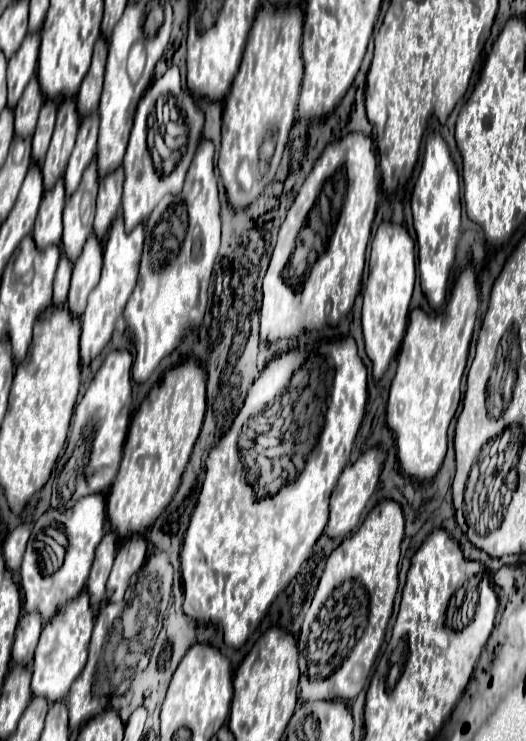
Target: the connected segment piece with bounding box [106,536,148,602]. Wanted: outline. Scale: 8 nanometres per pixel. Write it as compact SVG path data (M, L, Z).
M132 536L120 546L108 580L108 592L106 592L108 602L120 602L124 598L130 578L142 568L146 560L146 550L148 550L148 544L140 536Z

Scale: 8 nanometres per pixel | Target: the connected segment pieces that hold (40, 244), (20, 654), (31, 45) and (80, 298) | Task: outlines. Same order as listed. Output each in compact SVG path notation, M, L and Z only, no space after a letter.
M58 180L52 192L46 192L38 210L32 238L38 250L60 244L62 238L62 208L64 208L64 180Z
M36 612L32 614L24 614L18 622L16 628L16 640L12 646L12 664L26 664L30 666L30 662L34 660L34 648L38 644L42 632L42 620Z
M28 34L22 48L8 60L8 108L14 110L26 84L36 74L40 34Z
M90 234L80 258L74 262L72 286L68 296L68 308L74 318L80 318L86 310L86 302L90 292L96 288L102 270L102 244L96 234Z

